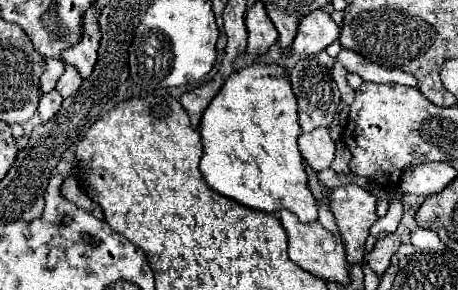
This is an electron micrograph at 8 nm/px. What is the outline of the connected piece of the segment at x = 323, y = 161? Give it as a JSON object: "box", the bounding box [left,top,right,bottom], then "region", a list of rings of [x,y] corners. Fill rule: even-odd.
{"box":[299,128,335,172],"region":[[[315,128],[309,134],[301,134],[299,150],[301,150],[305,164],[317,172],[329,168],[335,158],[335,144],[333,144],[327,128]]]}

